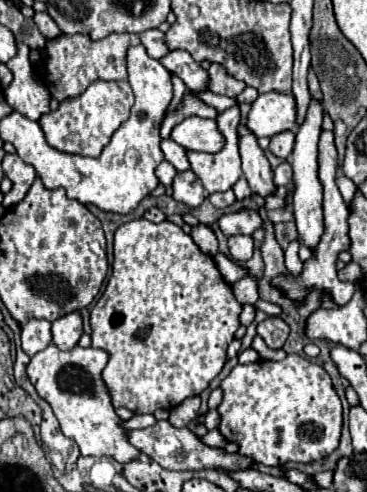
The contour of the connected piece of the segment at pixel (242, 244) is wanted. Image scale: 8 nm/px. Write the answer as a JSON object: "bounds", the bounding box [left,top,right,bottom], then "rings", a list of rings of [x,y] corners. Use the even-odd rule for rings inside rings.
{"bounds":[228,235,254,261],"rings":[[[232,235],[228,239],[228,247],[232,253],[232,259],[236,261],[248,261],[254,251],[254,241],[248,235]]]}

